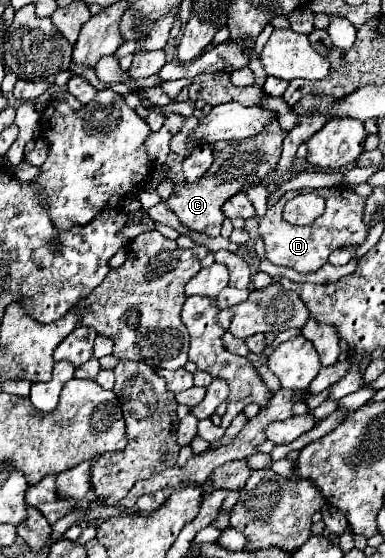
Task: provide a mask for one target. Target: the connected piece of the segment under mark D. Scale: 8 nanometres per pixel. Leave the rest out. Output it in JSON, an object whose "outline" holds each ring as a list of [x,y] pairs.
{"outline":[[[333,186],[333,188],[319,188],[315,190],[319,192],[319,196],[325,198],[327,208],[323,212],[321,218],[317,218],[313,224],[309,226],[293,226],[287,224],[283,220],[283,206],[287,200],[295,198],[297,194],[301,194],[301,190],[291,190],[287,192],[273,208],[267,210],[267,214],[261,218],[259,222],[259,234],[265,238],[265,250],[267,250],[267,260],[271,264],[277,266],[287,266],[287,268],[295,268],[299,272],[315,272],[319,270],[329,254],[337,248],[345,248],[345,246],[353,246],[353,244],[363,244],[365,236],[367,236],[367,226],[363,222],[363,214],[365,214],[365,198],[355,194],[349,186]]]}

